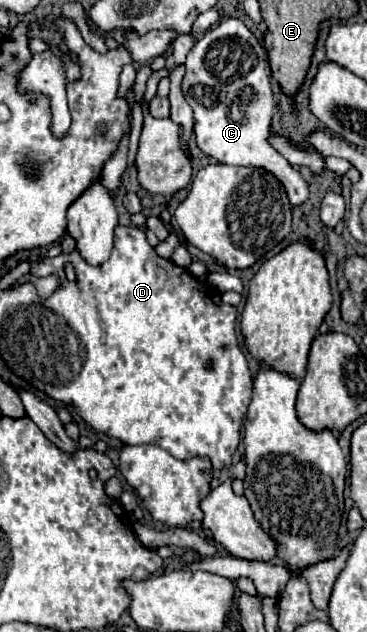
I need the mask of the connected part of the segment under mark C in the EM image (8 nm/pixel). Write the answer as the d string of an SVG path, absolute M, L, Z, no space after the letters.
M226 18L194 44L184 64L186 76L182 80L182 90L194 110L198 148L216 158L220 164L268 170L282 182L290 202L294 206L302 204L308 198L306 180L268 142L274 98L270 88L268 54L256 36L244 26L242 20Z

